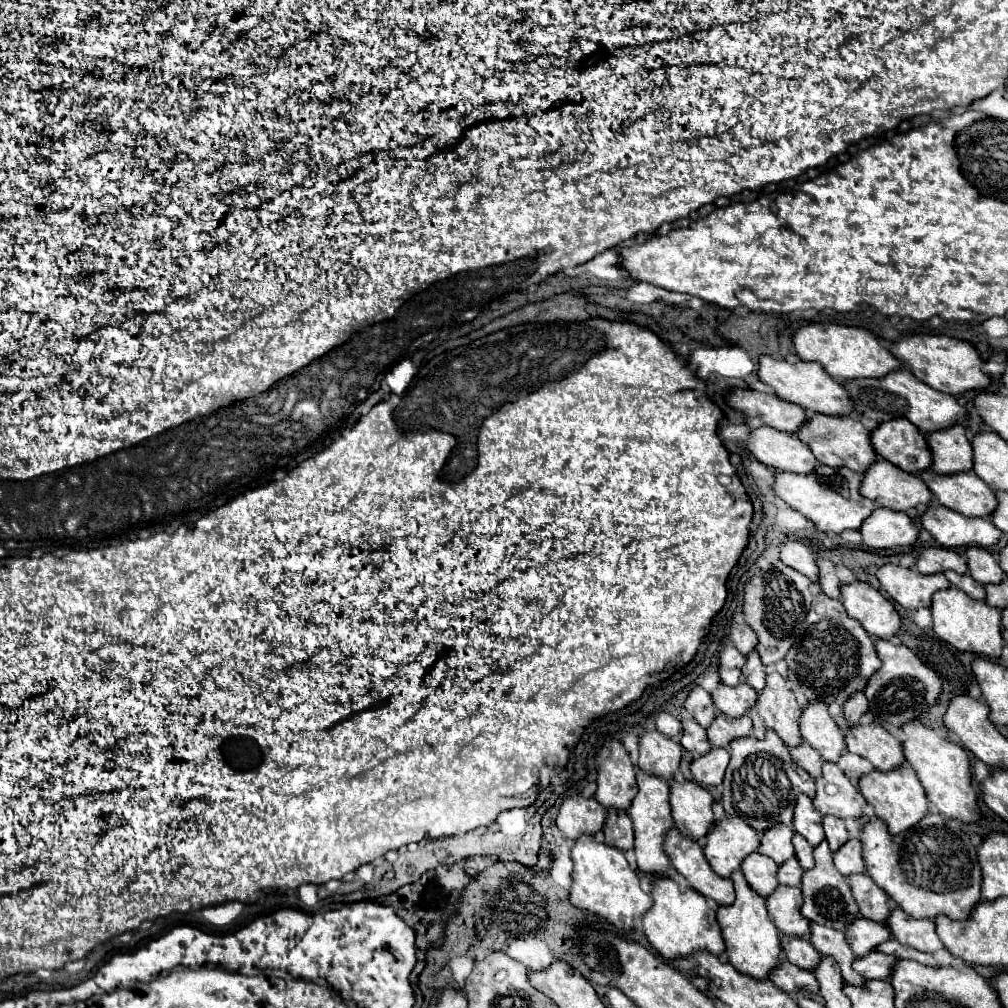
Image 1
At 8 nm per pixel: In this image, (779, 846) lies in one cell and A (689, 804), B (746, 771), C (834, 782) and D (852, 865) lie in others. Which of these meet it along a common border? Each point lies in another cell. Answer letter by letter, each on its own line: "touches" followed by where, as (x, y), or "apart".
A: apart
B: touches (776, 821)
C: apart
D: apart

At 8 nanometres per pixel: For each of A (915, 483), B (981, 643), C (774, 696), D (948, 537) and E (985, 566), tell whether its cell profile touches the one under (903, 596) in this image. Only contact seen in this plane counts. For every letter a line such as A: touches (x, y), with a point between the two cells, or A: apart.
A: apart
B: touches (935, 592)
C: apart
D: apart
E: apart

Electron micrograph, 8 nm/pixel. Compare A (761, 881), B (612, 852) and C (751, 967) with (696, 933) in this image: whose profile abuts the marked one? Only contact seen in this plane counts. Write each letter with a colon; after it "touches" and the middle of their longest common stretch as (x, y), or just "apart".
A: apart
B: touches (647, 908)
C: touches (719, 929)

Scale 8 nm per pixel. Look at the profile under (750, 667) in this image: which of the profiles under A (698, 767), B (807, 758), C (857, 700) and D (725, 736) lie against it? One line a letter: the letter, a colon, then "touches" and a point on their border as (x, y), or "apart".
A: apart
B: apart
C: apart
D: apart

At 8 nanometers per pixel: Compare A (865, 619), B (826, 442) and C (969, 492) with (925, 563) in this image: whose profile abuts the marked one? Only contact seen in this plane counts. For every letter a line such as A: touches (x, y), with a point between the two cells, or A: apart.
A: apart
B: apart
C: apart

